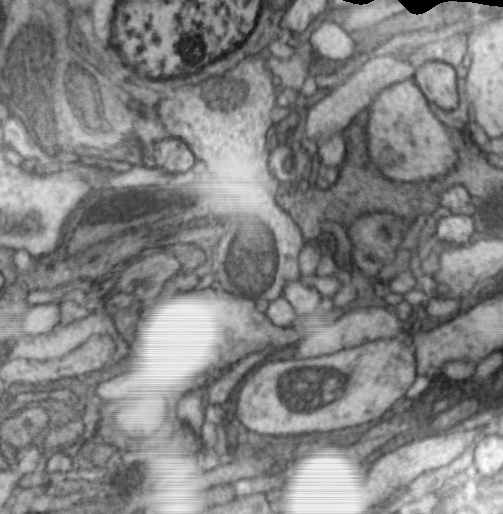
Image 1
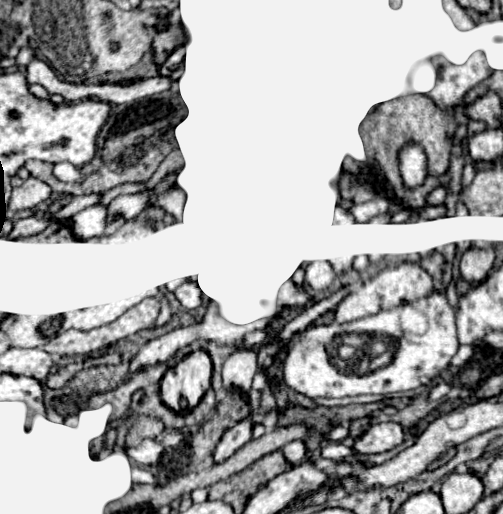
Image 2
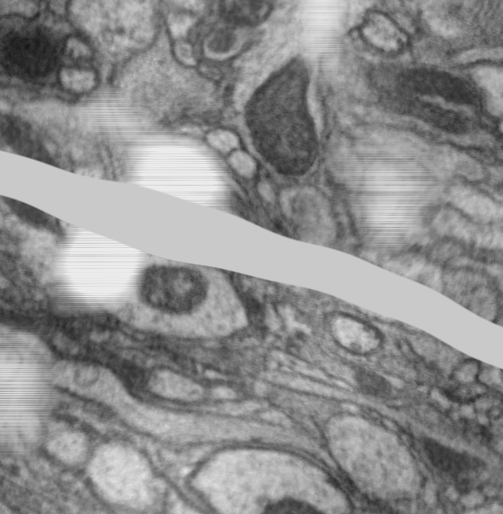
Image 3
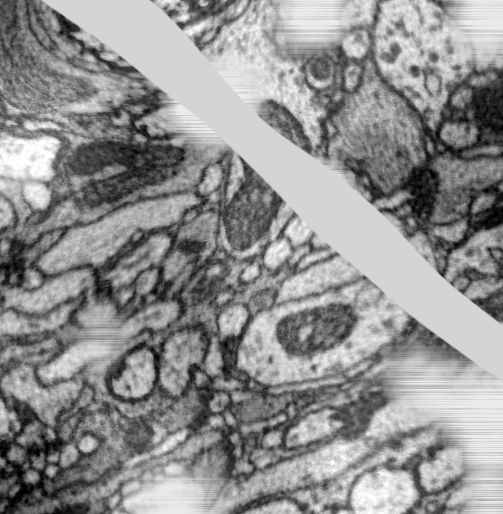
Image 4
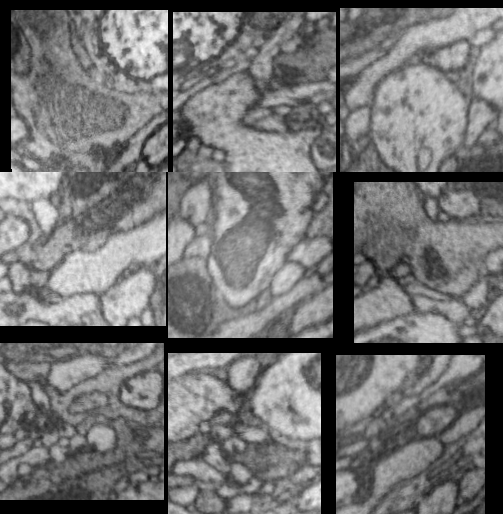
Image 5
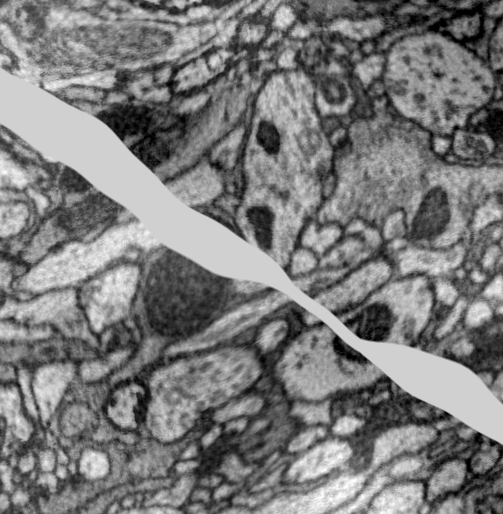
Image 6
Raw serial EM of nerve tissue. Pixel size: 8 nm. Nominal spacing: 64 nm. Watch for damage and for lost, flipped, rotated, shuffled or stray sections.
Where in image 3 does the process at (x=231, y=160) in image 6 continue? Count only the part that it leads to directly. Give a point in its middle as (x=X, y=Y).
(x=345, y=123)

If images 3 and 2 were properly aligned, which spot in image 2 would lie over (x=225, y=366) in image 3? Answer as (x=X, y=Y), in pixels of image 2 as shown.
(x=319, y=426)

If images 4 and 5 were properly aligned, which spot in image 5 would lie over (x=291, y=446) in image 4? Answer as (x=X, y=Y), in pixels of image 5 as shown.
(x=313, y=504)

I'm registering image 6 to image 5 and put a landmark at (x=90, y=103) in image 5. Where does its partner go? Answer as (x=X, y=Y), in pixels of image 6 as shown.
(x=100, y=37)

